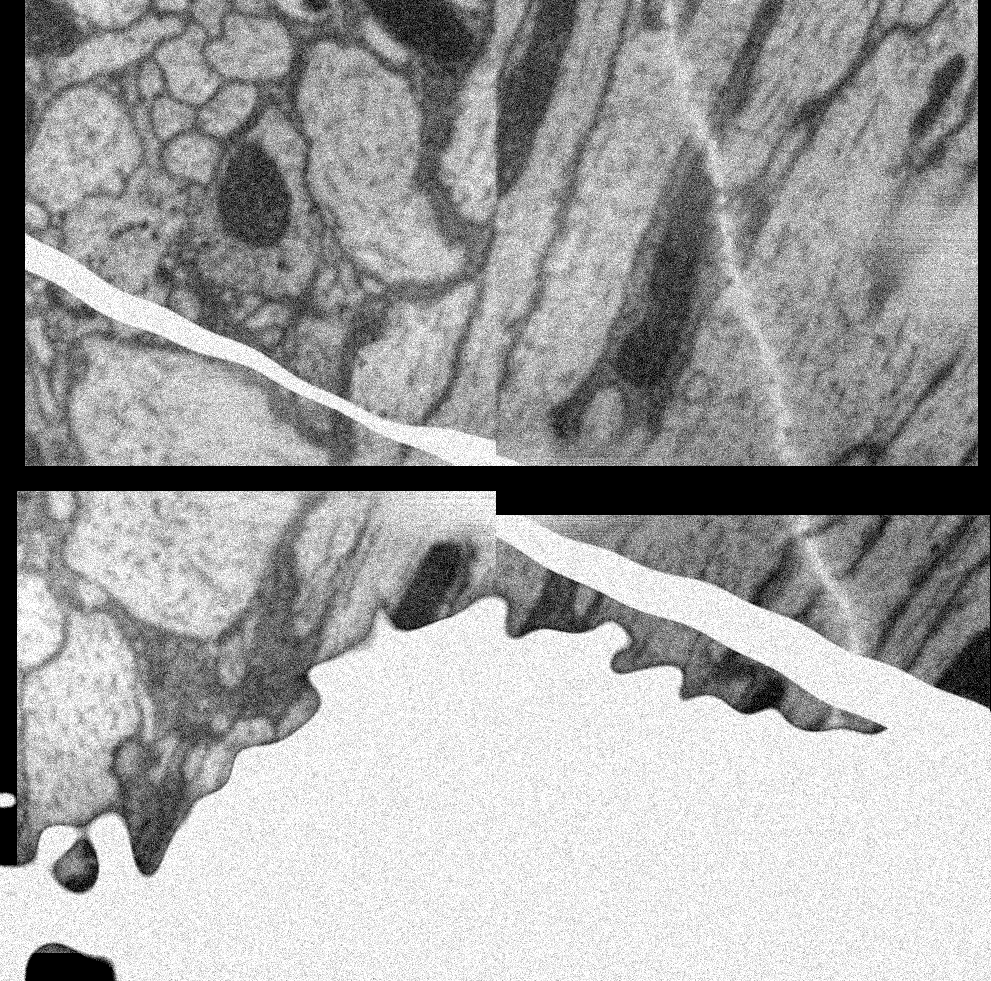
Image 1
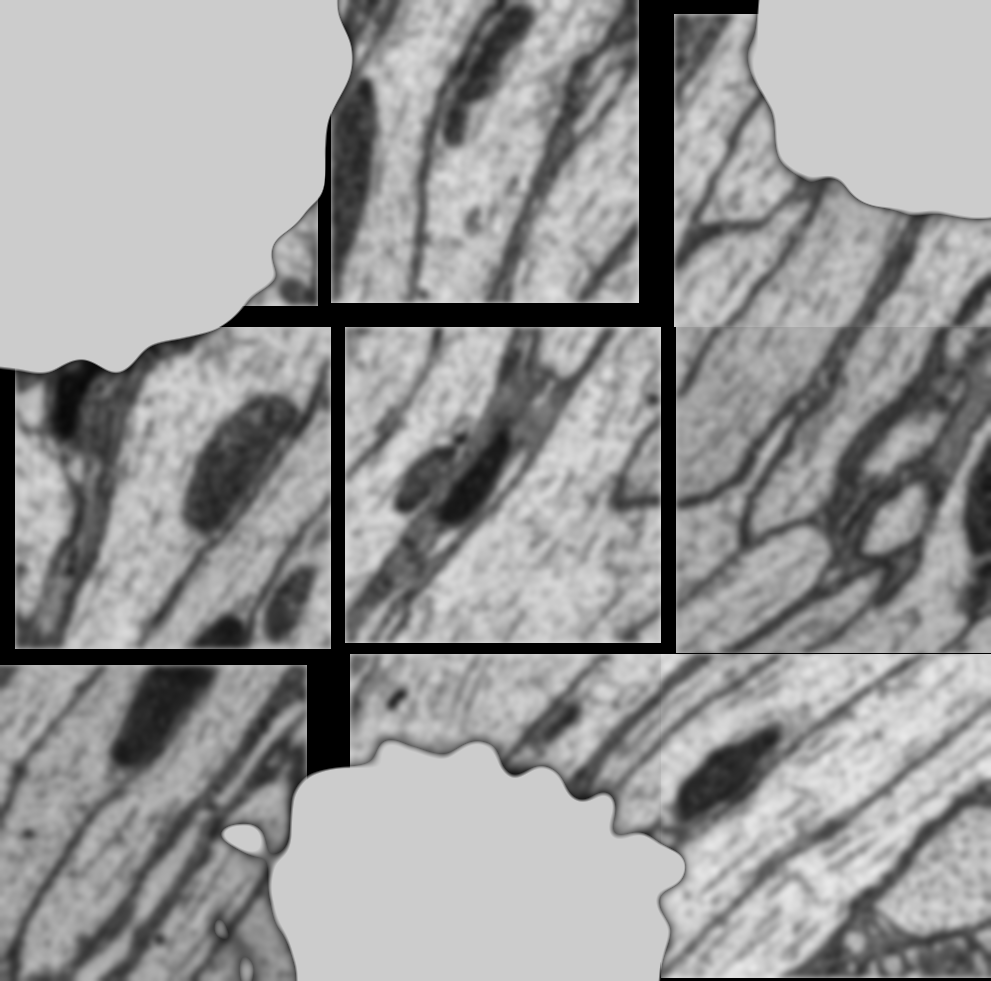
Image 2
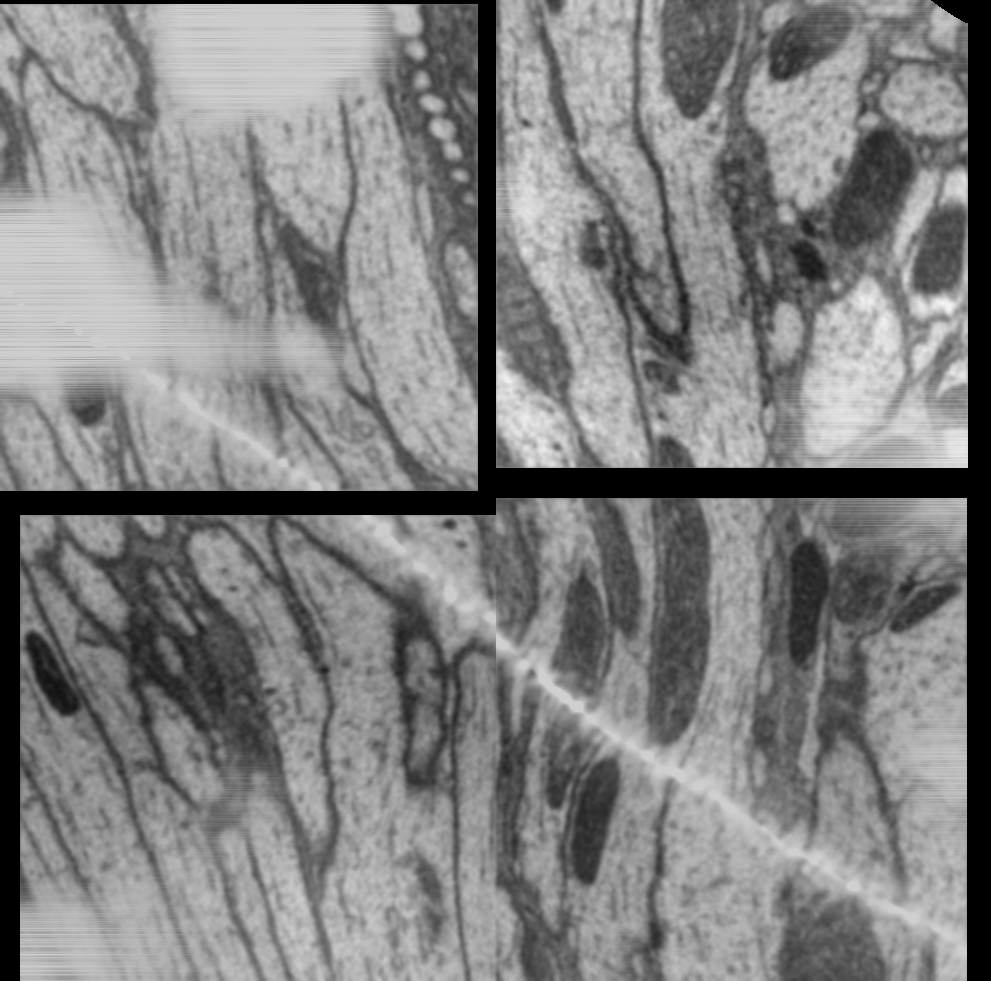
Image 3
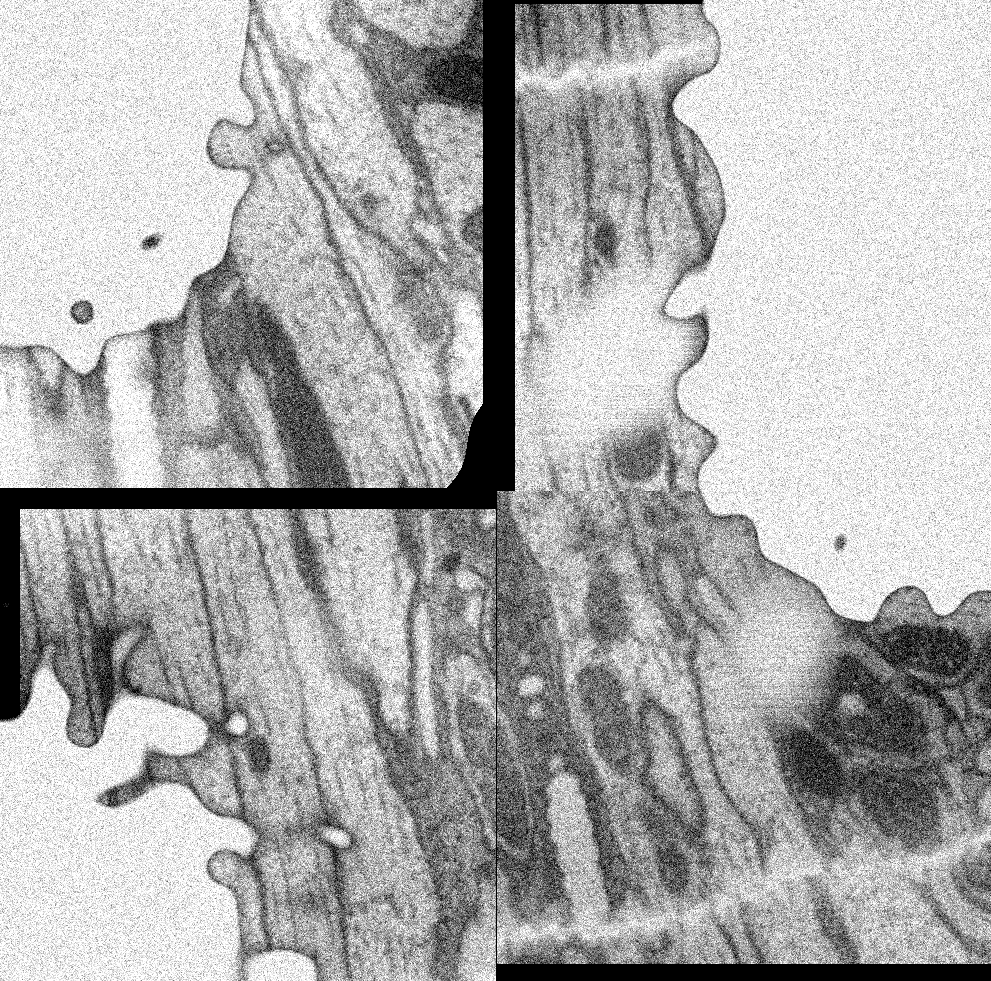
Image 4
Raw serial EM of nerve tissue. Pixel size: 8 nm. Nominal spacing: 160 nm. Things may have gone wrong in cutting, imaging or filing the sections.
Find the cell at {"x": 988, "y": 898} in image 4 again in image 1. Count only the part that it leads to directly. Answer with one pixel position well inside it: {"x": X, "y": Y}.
{"x": 251, "y": 49}

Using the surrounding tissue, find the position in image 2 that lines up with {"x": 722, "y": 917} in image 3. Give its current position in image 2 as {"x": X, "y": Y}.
{"x": 17, "y": 716}

